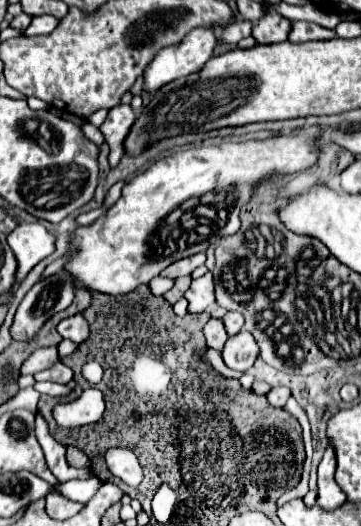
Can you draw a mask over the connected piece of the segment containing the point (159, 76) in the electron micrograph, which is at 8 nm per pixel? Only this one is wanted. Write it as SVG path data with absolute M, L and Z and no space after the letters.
M210 27L192 29L180 43L162 49L146 67L144 89L154 93L158 87L198 73L204 63L212 57L216 47L216 33Z

